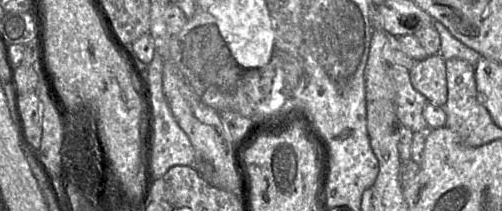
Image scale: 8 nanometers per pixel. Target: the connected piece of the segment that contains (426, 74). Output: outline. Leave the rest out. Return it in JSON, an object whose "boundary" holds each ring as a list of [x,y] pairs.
{"boundary":[[[440,53],[416,61],[409,73],[412,85],[428,102],[437,106],[446,103],[448,98],[446,60]]]}

